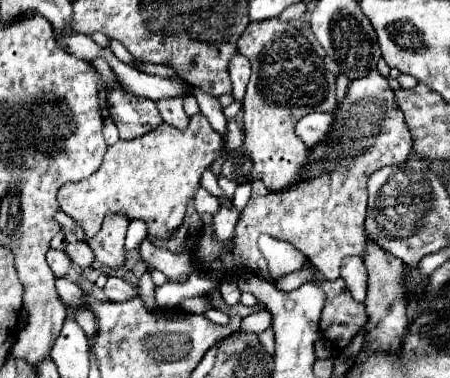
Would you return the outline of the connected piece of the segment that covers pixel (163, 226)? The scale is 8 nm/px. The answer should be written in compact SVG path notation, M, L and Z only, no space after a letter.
M197 113L191 117L191 123L187 129L179 131L169 123L161 123L159 127L155 127L153 131L149 131L147 135L133 139L133 141L117 141L115 145L111 145L105 153L103 165L99 167L99 171L83 181L77 183L67 183L59 189L59 207L61 211L65 211L69 217L73 217L85 231L87 237L97 235L97 231L103 225L105 215L113 213L113 215L123 215L129 221L133 219L141 219L147 223L147 233L155 239L169 239L183 223L185 213L187 213L187 203L191 201L191 197L195 195L195 191L199 189L199 181L201 181L201 173L221 155L221 135L209 125L207 117L203 113Z

